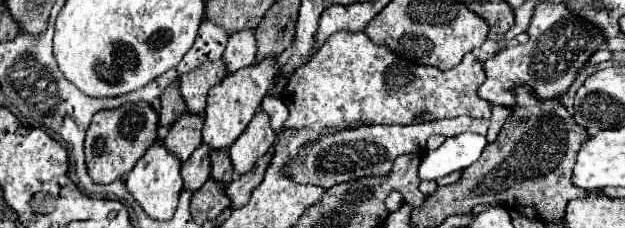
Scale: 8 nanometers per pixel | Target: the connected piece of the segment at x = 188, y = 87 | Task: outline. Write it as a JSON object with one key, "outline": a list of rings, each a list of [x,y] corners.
{"outline":[[[222,60],[206,62],[198,70],[180,78],[180,94],[186,102],[188,114],[204,114],[208,90],[226,78],[226,66]]]}

